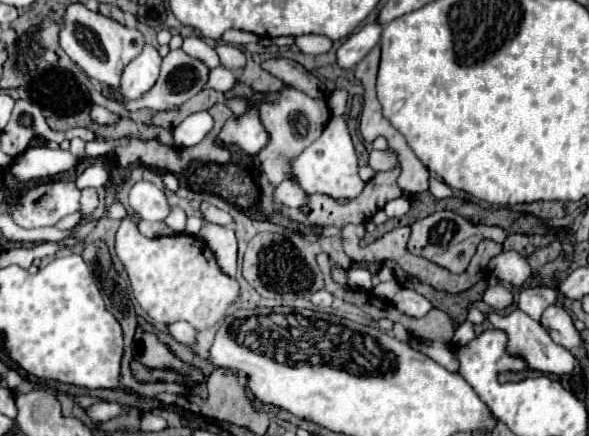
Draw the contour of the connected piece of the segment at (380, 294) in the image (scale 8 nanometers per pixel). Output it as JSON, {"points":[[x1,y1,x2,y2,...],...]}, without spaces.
{"points":[[388,281,388,283,380,283,378,287,374,287,372,293,382,301,392,301,394,295,398,293,398,289,400,289,400,285,396,281]]}

